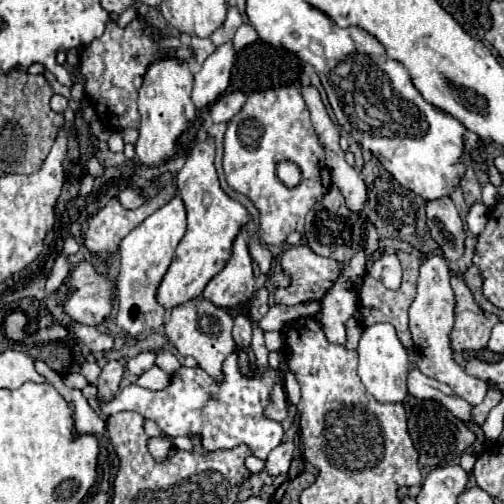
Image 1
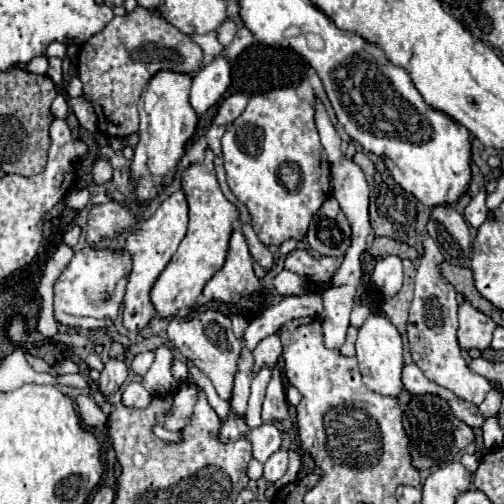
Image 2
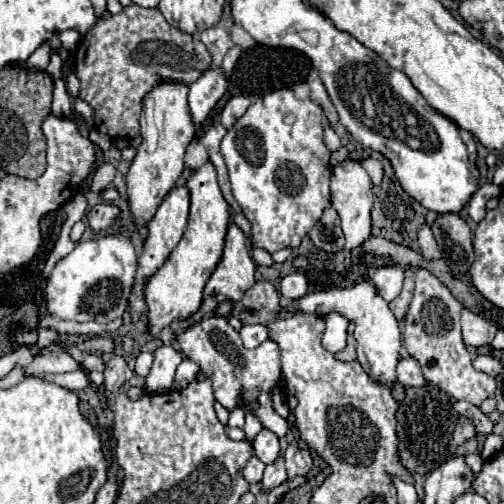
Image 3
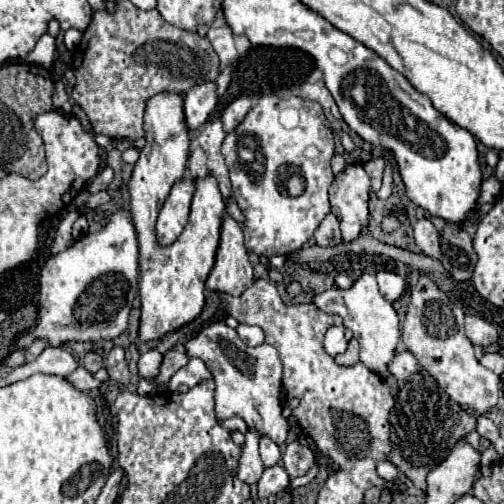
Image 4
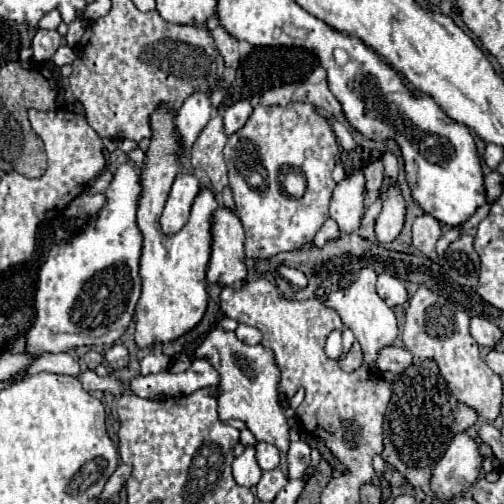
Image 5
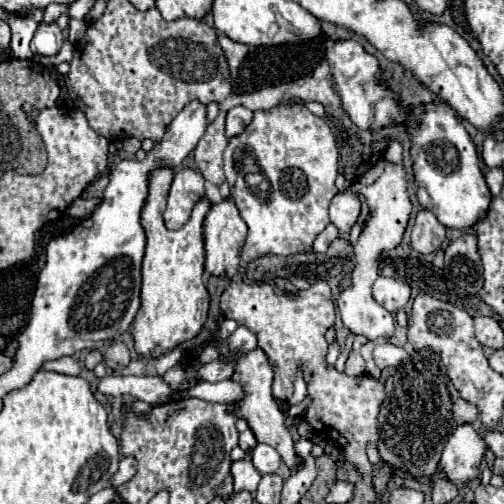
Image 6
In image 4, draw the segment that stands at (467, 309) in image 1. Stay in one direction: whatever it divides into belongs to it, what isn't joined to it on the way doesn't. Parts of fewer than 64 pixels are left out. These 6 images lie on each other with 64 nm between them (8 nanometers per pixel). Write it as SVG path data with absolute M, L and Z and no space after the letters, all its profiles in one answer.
M466 316L466 336L470 338L470 342L474 346L482 346L482 348L498 342L498 338L500 338L498 330L490 322L486 322L478 316Z

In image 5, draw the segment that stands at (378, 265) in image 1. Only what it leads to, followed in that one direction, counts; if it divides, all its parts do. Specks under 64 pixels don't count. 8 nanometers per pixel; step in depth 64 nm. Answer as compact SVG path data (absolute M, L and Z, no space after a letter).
M380 274L380 276L378 276L376 292L378 292L378 296L380 296L390 308L402 306L402 304L406 302L406 298L408 298L406 286L404 286L398 278L388 276L388 274Z

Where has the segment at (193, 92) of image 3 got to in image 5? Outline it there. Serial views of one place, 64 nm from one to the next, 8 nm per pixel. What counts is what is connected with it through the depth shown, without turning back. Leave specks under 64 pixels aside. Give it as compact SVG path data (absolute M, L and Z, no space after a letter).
M192 94L190 98L186 98L174 120L182 152L190 150L190 146L196 142L196 136L204 130L204 124L208 124L210 116L212 106L208 94Z

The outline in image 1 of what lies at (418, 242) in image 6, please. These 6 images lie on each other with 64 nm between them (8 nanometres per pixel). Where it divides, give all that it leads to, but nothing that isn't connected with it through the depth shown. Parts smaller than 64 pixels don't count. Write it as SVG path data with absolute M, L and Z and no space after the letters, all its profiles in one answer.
M434 254L424 258L420 266L420 276L418 276L418 292L416 298L410 306L410 334L414 340L414 354L418 358L418 368L422 374L428 378L434 378L438 382L448 384L456 396L464 398L470 404L480 404L488 392L488 384L480 378L468 376L464 368L454 360L454 350L450 342L450 332L454 328L454 292L450 286L450 274L448 274L448 262L444 256Z

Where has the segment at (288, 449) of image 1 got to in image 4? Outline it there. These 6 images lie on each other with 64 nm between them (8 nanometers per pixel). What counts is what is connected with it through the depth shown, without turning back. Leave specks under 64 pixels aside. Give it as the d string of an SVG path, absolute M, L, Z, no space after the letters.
M272 466L266 468L260 482L258 482L258 496L260 498L270 498L286 490L290 484L290 478L282 466Z

